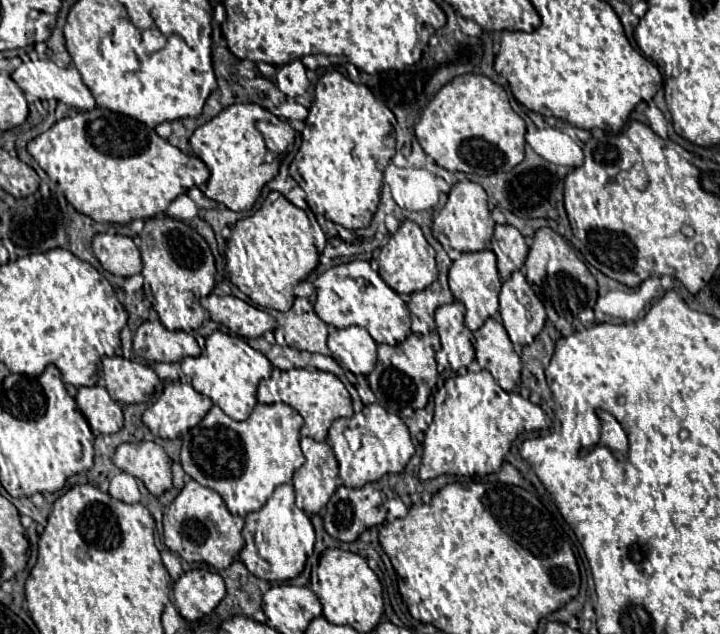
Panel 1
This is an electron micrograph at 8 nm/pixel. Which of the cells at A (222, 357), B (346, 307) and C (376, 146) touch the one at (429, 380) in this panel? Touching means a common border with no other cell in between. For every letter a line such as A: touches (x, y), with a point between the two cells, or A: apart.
A: apart
B: touches (395, 344)
C: apart

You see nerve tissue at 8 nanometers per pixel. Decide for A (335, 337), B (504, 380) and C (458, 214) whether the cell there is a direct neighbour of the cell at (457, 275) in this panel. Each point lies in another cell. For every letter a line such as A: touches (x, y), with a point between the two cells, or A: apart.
A: apart
B: touches (484, 322)
C: touches (475, 251)

